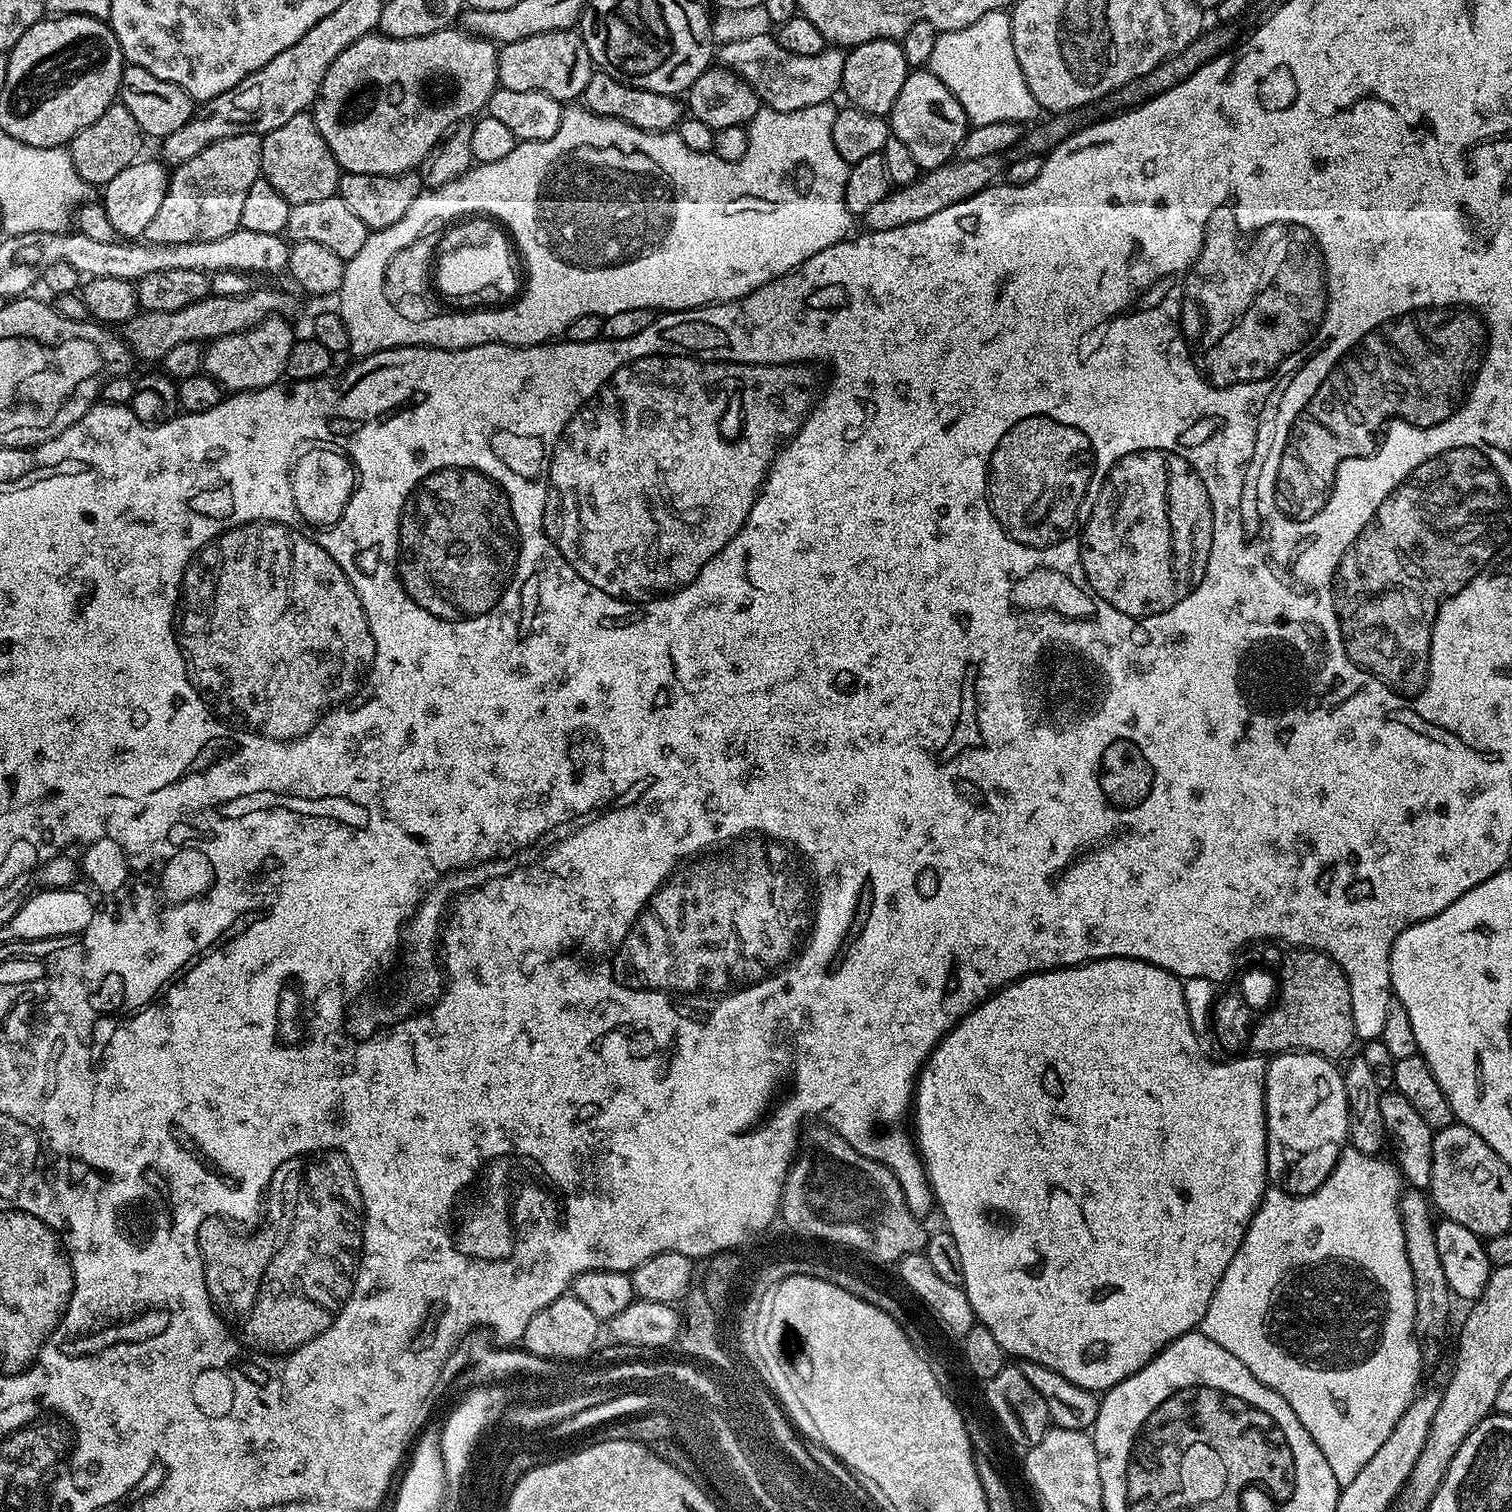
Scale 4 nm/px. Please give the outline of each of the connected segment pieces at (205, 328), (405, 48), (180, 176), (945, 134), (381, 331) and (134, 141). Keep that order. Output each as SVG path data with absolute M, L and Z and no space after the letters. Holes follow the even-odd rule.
M253 287L251 292L241 296L213 296L209 294L190 306L182 306L182 310L173 312L141 311L123 325L122 336L127 340L129 348L137 357L144 360L159 361L178 342L211 342L222 338L226 334L244 332L247 328L254 328L265 318L279 314L285 318L291 317L292 300L284 292L275 292L272 288Z
M456 26L443 28L434 34L426 34L422 38L390 38L383 34L358 38L358 42L346 46L346 50L342 50L342 54L338 54L338 58L334 58L334 62L330 62L330 70L326 70L326 78L322 78L322 86L316 91L316 103L312 105L310 111L318 126L318 134L322 134L322 138L326 138L326 146L330 146L330 154L334 154L334 158L343 171L354 174L397 176L403 172L419 169L422 161L436 149L437 144L457 124L467 121L487 109L488 99L496 93L498 87L497 51L497 45L493 41L487 40L484 36L473 36L472 33L465 32Z
M243 132L234 138L222 138L206 150L194 154L190 162L175 165L168 182L168 193L162 198L162 206L158 206L158 214L154 214L150 226L146 226L143 239L152 245L156 244L185 244L186 242L210 242L218 238L226 238L226 234L235 232L240 227L242 206L250 186L261 179L260 155L261 137L255 132Z
M927 70L909 71L906 82L902 82L902 90L898 98L894 98L894 106L890 113L890 132L910 149L914 162L922 170L941 168L957 155L962 138L968 133L970 125L966 110L946 90L946 86Z
M829 102L789 112L761 106L758 114L754 114L754 118L746 126L748 145L746 154L738 162L726 162L712 152L690 150L690 146L685 146L680 135L674 130L647 132L621 120L589 112L583 106L565 107L558 132L549 140L521 140L514 146L514 150L510 150L510 154L506 154L506 158L498 162L476 164L458 178L446 182L446 186L420 191L418 198L414 198L414 202L406 209L406 214L402 214L402 218L394 222L394 226L369 231L362 250L358 250L358 254L354 254L354 258L350 258L345 263L342 286L338 293L338 299L340 299L338 311L342 322L345 323L346 334L349 335L348 347L351 354L354 354L353 357L363 358L391 348L441 348L453 352L483 344L513 344L515 348L529 348L535 344L555 341L561 334L567 333L570 322L574 322L574 318L583 316L603 318L610 314L622 314L622 310L642 310L643 308L664 312L684 312L687 308L705 308L707 304L727 304L730 300L741 300L754 290L766 286L771 280L777 280L779 276L784 276L795 268L799 268L802 262L814 258L818 250L826 250L826 246L834 246L851 233L848 231L852 228L854 217L846 210L846 190L844 189L850 166L842 158L842 154L834 150L832 127L838 111L837 105L834 105L835 103ZM468 208L488 208L488 212L496 212L504 216L508 224L512 224L512 231L516 232L516 236L520 236L520 244L524 244L524 252L528 252L528 265L532 267L532 292L528 292L524 304L520 304L520 308L512 308L512 312L495 312L491 315L455 315L443 319L427 320L427 323L411 323L403 319L389 307L388 303L385 303L384 296L381 296L380 279L386 254L404 247L409 240L415 240L424 231L424 227L432 225L433 221L448 220L448 217L455 217L456 212L468 212Z
M117 102L108 107L96 122L69 141L68 151L79 176L90 186L103 186L120 174L126 166L136 162L142 142L144 135L138 122L124 104Z

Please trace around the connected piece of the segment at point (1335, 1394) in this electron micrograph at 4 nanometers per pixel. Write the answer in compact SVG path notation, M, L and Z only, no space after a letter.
M1348 1146L1341 1151L1331 1174L1310 1195L1292 1196L1284 1192L1279 1186L1269 1187L1264 1193L1258 1210L1252 1215L1252 1221L1246 1230L1242 1246L1238 1246L1238 1254L1234 1254L1230 1266L1226 1266L1226 1274L1222 1274L1222 1278L1216 1287L1216 1293L1210 1298L1210 1306L1206 1310L1202 1325L1202 1331L1205 1336L1209 1336L1211 1340L1218 1342L1218 1346L1222 1346L1222 1350L1230 1350L1230 1354L1234 1354L1234 1358L1238 1358L1238 1362L1242 1362L1242 1366L1246 1366L1246 1370L1250 1370L1250 1374L1254 1374L1254 1378L1258 1378L1266 1386L1270 1386L1270 1390L1282 1394L1282 1398L1286 1398L1286 1402L1290 1402L1290 1410L1294 1410L1298 1414L1298 1422L1302 1422L1302 1426L1306 1426L1306 1430L1310 1430L1310 1438L1314 1438L1314 1442L1318 1442L1322 1454L1326 1454L1326 1462L1330 1462L1330 1470L1334 1470L1334 1478L1342 1486L1354 1482L1354 1478L1366 1466L1366 1462L1370 1462L1370 1458L1374 1458L1374 1454L1378 1454L1378 1448L1382 1446L1382 1442L1386 1442L1386 1438L1390 1438L1390 1430L1394 1430L1398 1418L1402 1418L1402 1414L1412 1405L1412 1401L1418 1392L1416 1380L1412 1377L1412 1352L1414 1356L1414 1344L1413 1341L1412 1344L1408 1341L1411 1336L1412 1339L1414 1336L1414 1300L1411 1295L1404 1296L1404 1291L1409 1291L1409 1281L1407 1279L1400 1280L1400 1268L1402 1272L1402 1233L1398 1227L1398 1208L1394 1200L1391 1200L1388 1196L1384 1196L1384 1176L1382 1173L1376 1172L1376 1162L1378 1162L1376 1156L1368 1156L1364 1152L1359 1152L1357 1148Z

